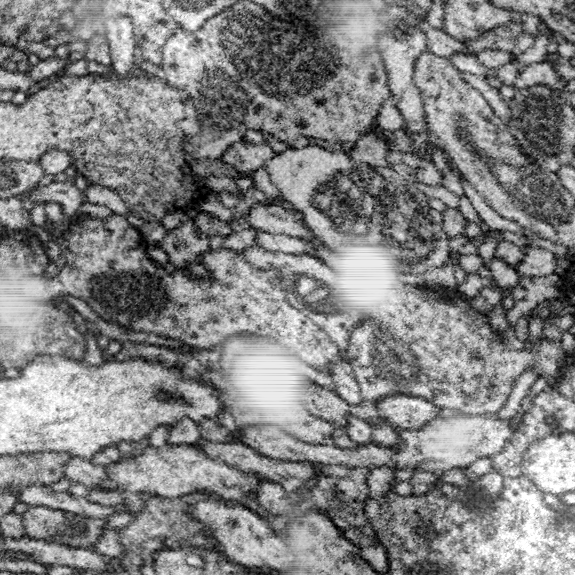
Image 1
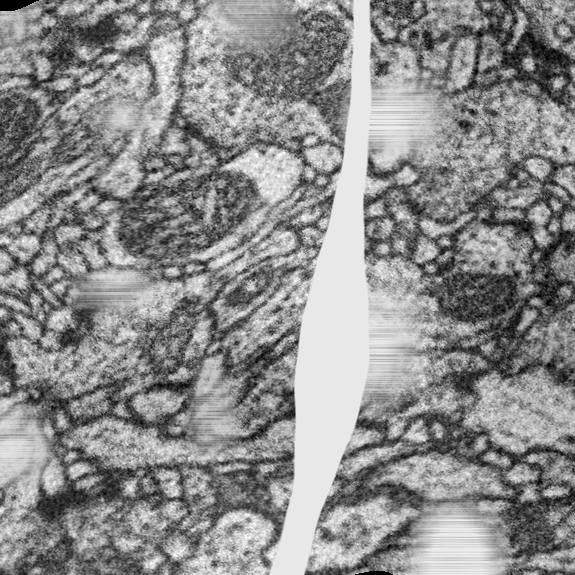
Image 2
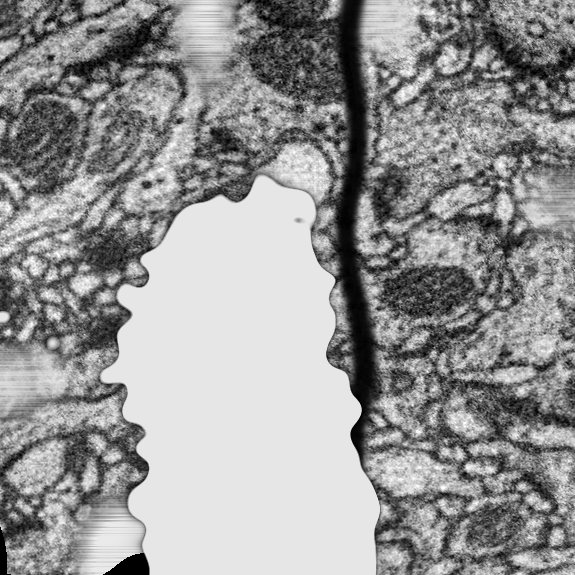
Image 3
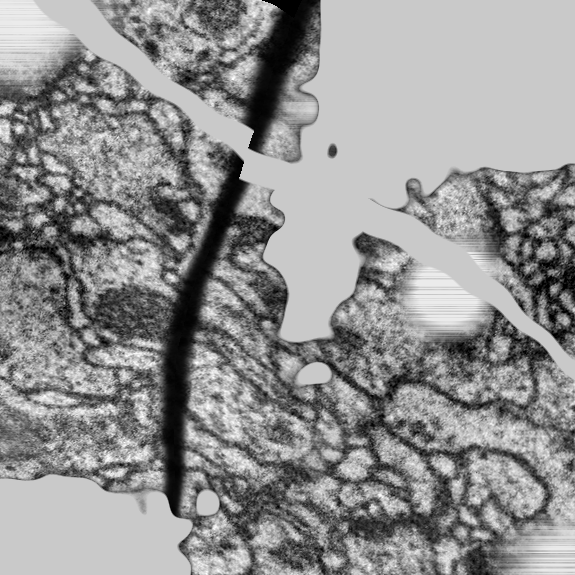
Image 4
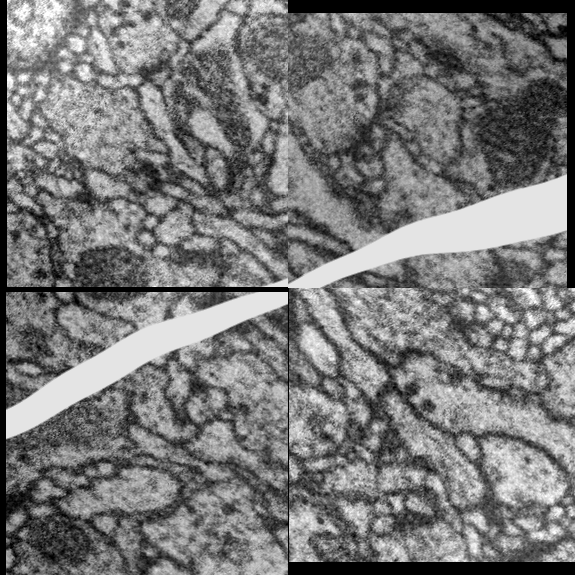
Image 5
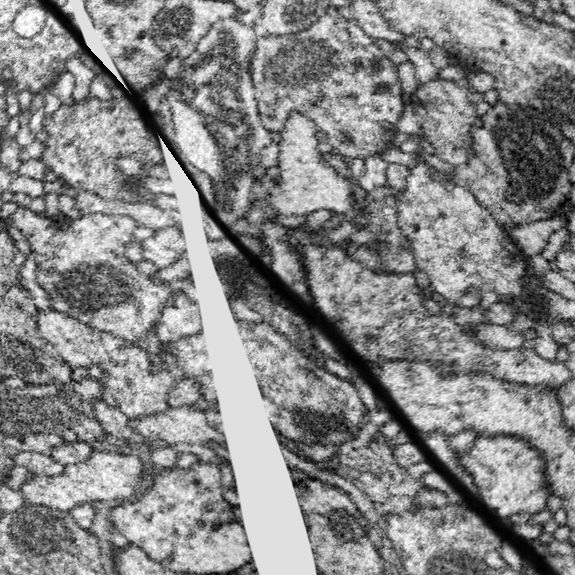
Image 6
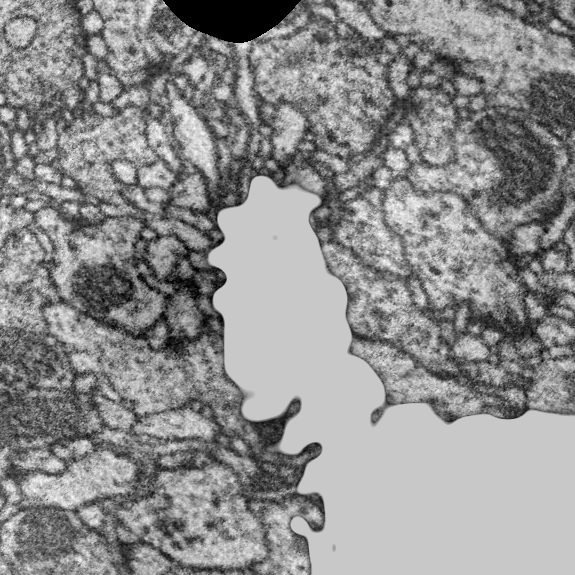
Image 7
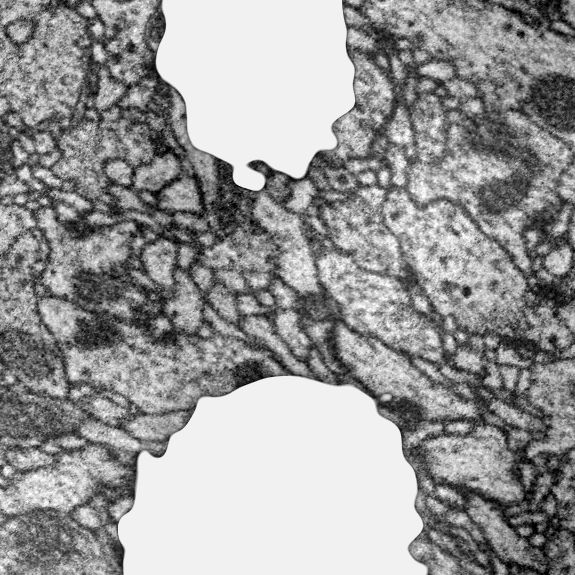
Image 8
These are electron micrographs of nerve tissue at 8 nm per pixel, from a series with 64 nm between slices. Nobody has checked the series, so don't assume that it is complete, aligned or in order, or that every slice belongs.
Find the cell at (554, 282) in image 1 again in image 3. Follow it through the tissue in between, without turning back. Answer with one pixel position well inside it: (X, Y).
(51, 278)

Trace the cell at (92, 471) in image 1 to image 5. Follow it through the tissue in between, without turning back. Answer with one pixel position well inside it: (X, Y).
(66, 479)

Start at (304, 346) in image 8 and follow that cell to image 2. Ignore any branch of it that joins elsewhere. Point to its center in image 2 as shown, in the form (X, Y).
(212, 368)

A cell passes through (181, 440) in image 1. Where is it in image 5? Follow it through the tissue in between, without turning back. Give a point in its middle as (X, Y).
(153, 410)

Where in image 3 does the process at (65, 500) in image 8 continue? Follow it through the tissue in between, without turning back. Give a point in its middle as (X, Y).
(403, 473)

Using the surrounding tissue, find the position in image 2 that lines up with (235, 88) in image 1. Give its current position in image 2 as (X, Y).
(331, 87)

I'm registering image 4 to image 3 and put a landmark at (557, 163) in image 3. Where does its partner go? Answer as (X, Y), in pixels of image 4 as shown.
(10, 179)

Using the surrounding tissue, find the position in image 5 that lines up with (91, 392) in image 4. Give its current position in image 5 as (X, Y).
(70, 359)

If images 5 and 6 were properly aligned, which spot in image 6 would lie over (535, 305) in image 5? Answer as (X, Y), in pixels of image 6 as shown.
(553, 298)

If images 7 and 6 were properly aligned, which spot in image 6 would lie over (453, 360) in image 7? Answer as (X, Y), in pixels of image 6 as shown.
(475, 356)

